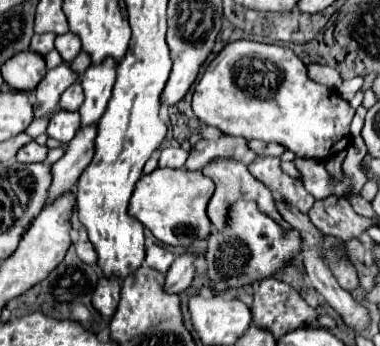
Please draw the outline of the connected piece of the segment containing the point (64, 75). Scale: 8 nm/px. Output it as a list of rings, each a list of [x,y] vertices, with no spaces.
[[[61,63],[59,67],[47,71],[43,81],[35,89],[33,101],[33,115],[39,117],[53,117],[55,109],[59,107],[61,93],[77,81],[77,75],[69,69],[69,63]]]

